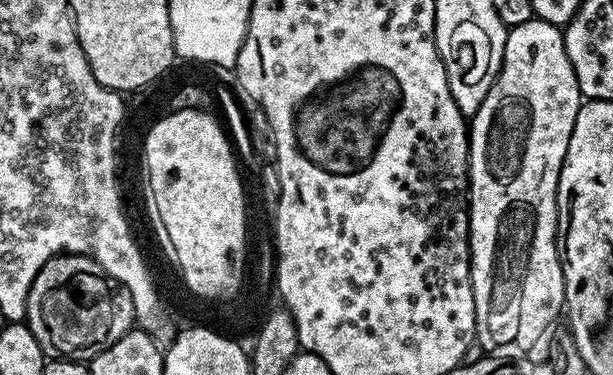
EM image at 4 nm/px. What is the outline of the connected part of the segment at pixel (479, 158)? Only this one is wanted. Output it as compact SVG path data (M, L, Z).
M533 18L509 28L500 72L482 106L470 117L468 134L468 254L472 262L475 343L481 344L485 353L505 358L528 354L557 323L556 315L564 312L564 279L556 248L556 195L581 103L574 66L566 58L561 25Z

